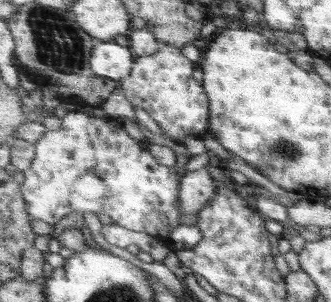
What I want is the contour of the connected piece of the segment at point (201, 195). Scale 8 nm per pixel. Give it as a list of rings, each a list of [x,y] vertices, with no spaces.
[[[206,167],[185,172],[180,180],[178,210],[182,214],[195,214],[199,209],[207,206],[215,193],[215,181]]]

